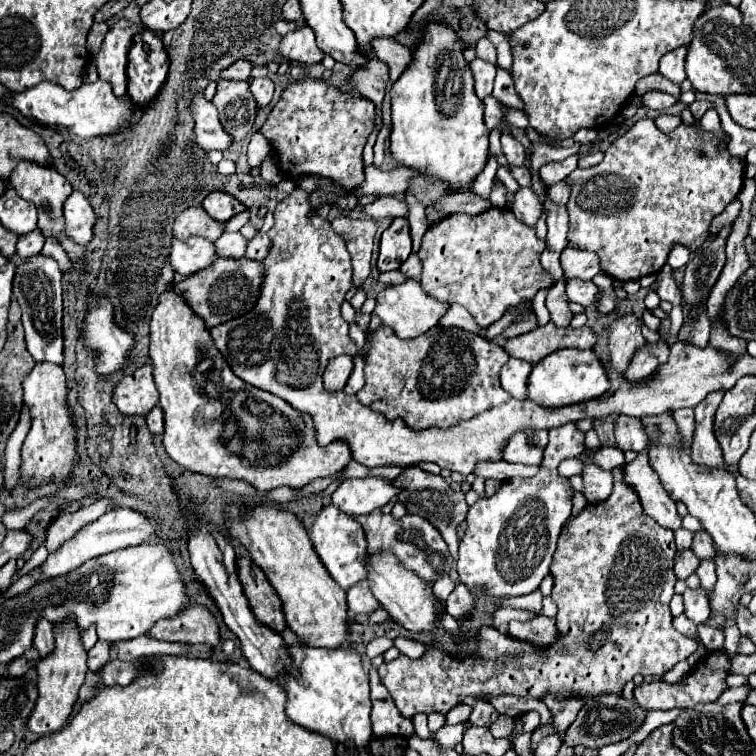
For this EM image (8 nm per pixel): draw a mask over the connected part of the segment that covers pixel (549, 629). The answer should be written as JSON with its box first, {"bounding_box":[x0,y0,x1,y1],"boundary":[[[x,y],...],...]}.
{"bounding_box":[509,615,557,647],"boundary":[[[539,615],[531,621],[511,621],[509,633],[513,639],[521,639],[527,643],[533,643],[535,647],[551,647],[557,641],[557,627],[555,619],[549,619],[545,615]]]}

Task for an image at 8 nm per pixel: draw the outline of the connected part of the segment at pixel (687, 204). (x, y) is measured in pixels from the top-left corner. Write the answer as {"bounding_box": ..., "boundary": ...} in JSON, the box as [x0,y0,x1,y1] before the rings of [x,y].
{"bounding_box":[567,119,745,281],"boundary":[[[641,119],[625,135],[621,135],[619,139],[615,139],[611,143],[611,147],[605,151],[605,159],[599,165],[589,167],[589,169],[575,169],[567,177],[567,183],[571,185],[571,197],[569,197],[569,203],[567,203],[567,209],[569,209],[569,235],[567,235],[567,241],[573,243],[573,245],[577,243],[579,249],[587,249],[587,251],[597,253],[597,257],[601,261],[601,269],[605,273],[609,273],[611,277],[619,279],[619,281],[641,279],[641,277],[651,275],[651,273],[655,275],[667,263],[667,257],[669,257],[669,251],[673,249],[673,245],[683,245],[691,253],[695,253],[697,249],[701,249],[701,245],[709,237],[709,227],[711,227],[713,217],[719,215],[737,197],[737,193],[741,191],[741,187],[743,187],[743,169],[745,169],[745,159],[733,157],[731,153],[727,153],[727,143],[723,139],[719,139],[715,133],[703,131],[701,125],[699,125],[699,121],[695,121],[695,125],[681,123],[675,131],[661,133],[651,119]]]}

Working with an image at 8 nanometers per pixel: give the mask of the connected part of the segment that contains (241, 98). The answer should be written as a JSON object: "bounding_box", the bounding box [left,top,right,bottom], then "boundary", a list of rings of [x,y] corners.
{"bounding_box":[213,79,257,141],"boundary":[[[221,79],[217,83],[217,93],[215,93],[213,105],[219,111],[221,125],[235,141],[241,141],[243,135],[247,135],[255,123],[257,105],[249,91],[247,81]]]}

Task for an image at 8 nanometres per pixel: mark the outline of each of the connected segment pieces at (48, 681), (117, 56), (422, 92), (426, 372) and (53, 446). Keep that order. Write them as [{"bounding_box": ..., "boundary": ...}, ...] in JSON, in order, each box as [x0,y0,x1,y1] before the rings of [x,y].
[{"bounding_box":[27,619,89,735],"boundary":[[[71,619],[65,623],[59,623],[59,625],[53,625],[55,627],[55,651],[53,651],[53,655],[47,655],[45,659],[41,659],[37,663],[39,699],[37,699],[35,711],[31,713],[31,717],[27,721],[29,731],[33,731],[37,735],[55,733],[67,723],[67,719],[73,711],[73,705],[77,701],[79,687],[85,683],[85,677],[89,671],[87,669],[87,651],[81,645],[81,633],[77,631],[77,625]]]},{"bounding_box":[93,19,141,97],"boundary":[[[127,19],[117,21],[117,25],[105,35],[99,53],[93,57],[99,79],[111,83],[117,97],[127,95],[127,53],[131,47],[131,37],[139,33],[141,25],[133,25]]]},{"bounding_box":[391,23,489,191],"boundary":[[[429,23],[423,39],[413,51],[413,63],[401,73],[391,87],[391,155],[395,161],[413,167],[425,175],[435,175],[447,181],[457,191],[467,191],[473,179],[483,171],[489,157],[489,129],[483,123],[483,101],[475,95],[473,73],[463,57],[465,43],[447,23]]]},{"bounding_box":[357,327,509,431],"boundary":[[[381,327],[369,335],[369,339],[371,351],[365,365],[365,387],[357,393],[357,399],[387,419],[399,417],[415,431],[429,427],[447,429],[509,399],[509,393],[499,383],[499,371],[507,363],[509,355],[493,341],[457,327],[435,327],[433,331],[415,339],[399,339],[391,327]]]},{"bounding_box":[21,363,77,489],"boundary":[[[35,363],[33,371],[23,381],[25,389],[25,405],[31,411],[31,431],[21,449],[21,475],[27,481],[29,489],[37,489],[43,485],[61,487],[63,479],[67,479],[77,463],[75,457],[75,425],[73,413],[67,405],[67,385],[65,373],[55,363]]]}]

